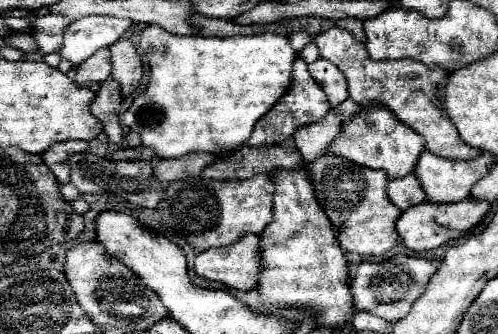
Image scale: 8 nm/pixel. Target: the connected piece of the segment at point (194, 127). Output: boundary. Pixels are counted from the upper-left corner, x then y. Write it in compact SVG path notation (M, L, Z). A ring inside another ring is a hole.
M149 25L141 31L141 55L147 57L151 79L145 93L137 95L131 107L123 113L123 125L141 135L143 145L153 147L159 159L175 159L193 151L219 151L241 147L253 131L253 125L287 93L293 79L293 61L299 57L289 45L287 35L234 37L179 37L167 33L159 25Z

